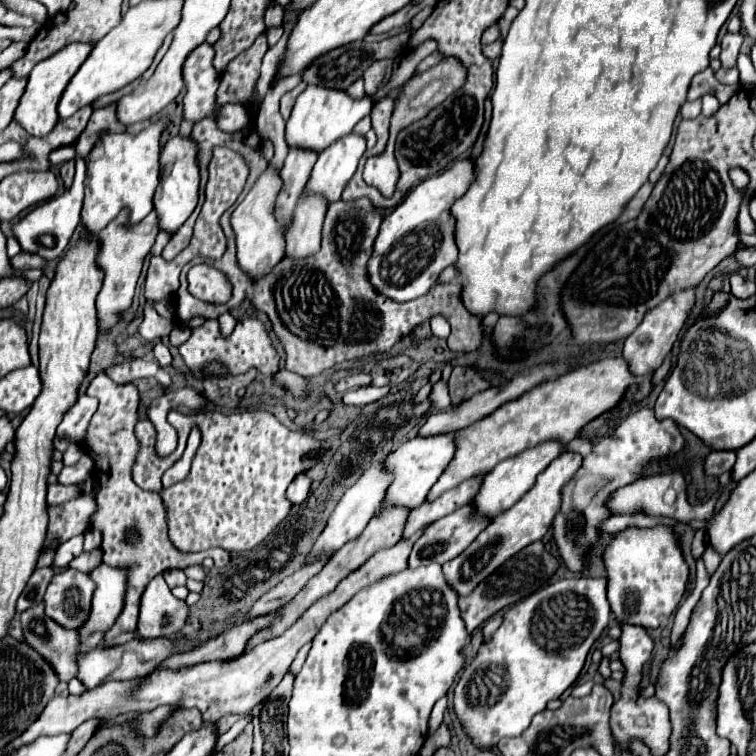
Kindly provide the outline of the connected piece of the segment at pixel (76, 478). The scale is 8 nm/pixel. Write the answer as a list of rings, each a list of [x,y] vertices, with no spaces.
[[[82,455],[82,459],[76,465],[62,469],[62,473],[58,475],[58,481],[64,483],[64,485],[82,483],[84,479],[88,479],[90,473],[92,473],[92,461],[90,461],[88,455]]]

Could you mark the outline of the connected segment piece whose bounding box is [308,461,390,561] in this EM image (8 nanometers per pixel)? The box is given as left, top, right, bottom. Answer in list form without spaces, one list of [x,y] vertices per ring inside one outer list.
[[[382,461],[378,465],[372,465],[370,469],[366,469],[366,473],[362,473],[362,477],[344,493],[344,497],[340,499],[340,503],[336,505],[336,509],[332,511],[326,529],[320,533],[318,541],[314,543],[308,561],[316,561],[318,557],[328,557],[332,555],[336,549],[340,549],[342,545],[346,545],[346,541],[354,541],[360,537],[362,529],[366,527],[366,523],[370,521],[370,517],[374,517],[376,509],[380,507],[380,501],[386,495],[390,483],[390,475],[384,471]]]

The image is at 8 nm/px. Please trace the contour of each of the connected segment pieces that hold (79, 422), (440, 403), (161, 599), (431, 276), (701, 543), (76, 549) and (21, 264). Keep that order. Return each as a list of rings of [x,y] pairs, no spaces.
[[[80,395],[78,401],[66,411],[64,419],[60,421],[60,425],[56,429],[56,437],[68,439],[68,441],[84,447],[82,441],[86,437],[86,429],[90,425],[92,415],[96,413],[96,409],[98,409],[98,401],[94,401],[94,397]]]
[[[438,381],[438,383],[432,387],[430,401],[432,401],[432,407],[438,409],[438,411],[444,411],[444,409],[450,407],[449,391],[446,389],[446,383],[444,383],[444,381]]]
[[[154,577],[140,601],[138,633],[146,639],[170,637],[184,629],[190,607],[184,599],[176,599],[164,577]]]
[[[468,159],[458,161],[452,169],[420,181],[420,185],[416,185],[408,197],[384,217],[368,259],[368,281],[378,293],[392,301],[412,301],[428,293],[438,275],[448,265],[454,265],[458,249],[454,243],[454,219],[450,217],[450,207],[466,193],[472,181],[474,163]]]
[[[699,529],[696,531],[693,542],[692,542],[692,554],[695,559],[700,557],[707,548],[708,544],[708,533],[705,529]]]
[[[76,535],[70,541],[62,543],[58,547],[58,551],[56,551],[56,557],[54,557],[56,567],[60,567],[60,569],[68,567],[68,563],[72,561],[72,557],[78,557],[82,553],[82,543],[84,543],[84,535]]]
[[[20,251],[16,257],[12,257],[12,265],[16,269],[44,269],[46,263],[48,263],[46,259],[40,259],[38,255],[32,255],[26,251]]]

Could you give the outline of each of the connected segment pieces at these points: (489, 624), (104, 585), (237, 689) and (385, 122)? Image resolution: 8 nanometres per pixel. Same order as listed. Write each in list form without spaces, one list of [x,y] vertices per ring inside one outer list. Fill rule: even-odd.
[[[502,611],[496,613],[494,617],[490,617],[490,619],[482,625],[482,641],[490,641],[492,633],[500,627],[500,621],[502,621]]]
[[[102,563],[90,575],[96,583],[96,589],[92,595],[90,617],[86,619],[86,625],[78,629],[80,641],[96,631],[106,633],[116,623],[124,609],[124,595],[128,589],[126,569],[112,569],[110,565]]]
[[[420,531],[406,539],[398,541],[390,549],[382,549],[376,555],[372,555],[360,569],[352,571],[346,579],[338,583],[338,587],[318,599],[288,631],[284,631],[280,637],[268,639],[262,645],[254,647],[246,657],[238,657],[236,661],[212,661],[212,663],[202,663],[202,665],[186,665],[182,669],[158,669],[150,677],[142,679],[132,679],[132,681],[106,681],[104,685],[98,685],[82,695],[66,695],[66,697],[52,697],[42,715],[36,719],[34,725],[26,729],[20,737],[16,737],[2,753],[8,753],[20,745],[32,743],[40,735],[54,735],[54,733],[70,733],[74,727],[88,719],[100,719],[100,721],[110,721],[116,715],[124,713],[140,713],[140,711],[152,711],[158,705],[182,705],[182,707],[196,707],[202,713],[202,719],[208,723],[216,723],[224,719],[226,715],[244,715],[254,705],[260,705],[282,681],[282,677],[288,673],[288,667],[292,665],[298,649],[314,639],[322,623],[328,619],[328,615],[336,609],[340,609],[350,597],[354,597],[358,591],[370,587],[372,583],[380,581],[382,577],[388,577],[390,573],[398,573],[406,569],[406,559],[410,555],[410,549],[414,541],[420,537]]]
[[[380,99],[374,103],[372,109],[372,129],[376,131],[378,143],[376,145],[386,145],[388,141],[388,127],[390,127],[390,115],[392,115],[392,99]]]

